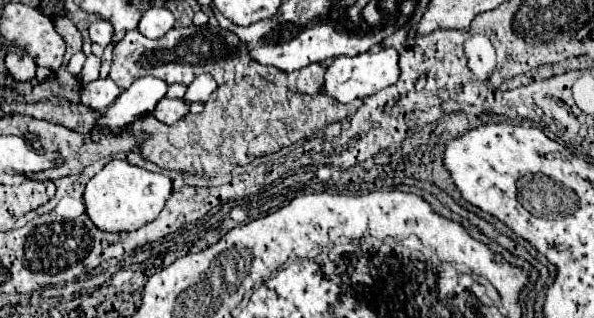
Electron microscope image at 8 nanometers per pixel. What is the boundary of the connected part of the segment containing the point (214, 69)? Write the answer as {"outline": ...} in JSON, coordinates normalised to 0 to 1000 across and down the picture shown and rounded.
{"outline":[[[345,75],[345,82],[315,82],[315,88],[288,88],[281,113],[268,126],[244,119],[234,94],[221,94],[207,113],[207,126],[190,157],[190,201],[184,245],[204,277],[214,283],[231,245],[237,239],[261,239],[278,252],[281,264],[322,264],[338,226],[355,233],[365,264],[379,264],[396,252],[396,239],[443,239],[463,264],[476,270],[476,226],[460,208],[443,208],[433,189],[423,189],[416,151],[396,101],[372,88],[369,75]]]}

